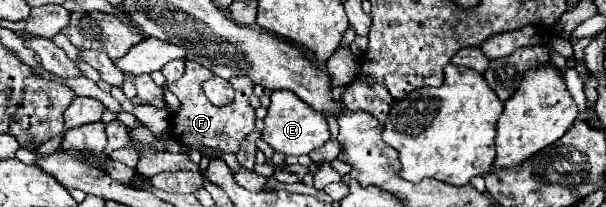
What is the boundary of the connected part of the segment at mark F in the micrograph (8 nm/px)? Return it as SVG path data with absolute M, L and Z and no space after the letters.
M185 61L183 77L171 85L167 85L169 91L177 95L181 101L181 109L177 115L171 117L173 127L173 139L191 145L191 147L211 147L221 149L227 153L237 153L239 145L245 135L249 135L255 129L255 109L249 105L249 95L253 93L253 81L248 76L232 77L230 83L235 89L235 99L229 105L217 107L209 99L205 99L201 91L201 83L213 76L209 69L201 67L195 61Z

